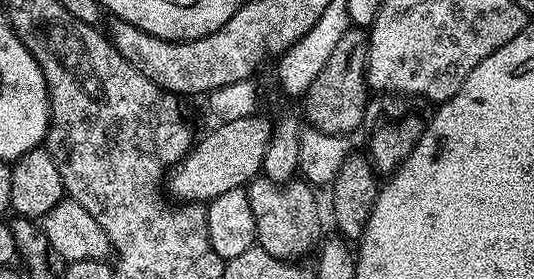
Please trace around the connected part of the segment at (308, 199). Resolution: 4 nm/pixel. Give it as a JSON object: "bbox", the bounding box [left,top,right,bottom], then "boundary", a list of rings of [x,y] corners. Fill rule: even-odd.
{"bbox":[246,177,319,260],"boundary":[[[265,177],[252,178],[246,187],[249,206],[253,208],[255,241],[271,256],[288,260],[299,260],[311,249],[316,249],[319,236],[319,198],[310,182],[292,180],[274,182]]]}

